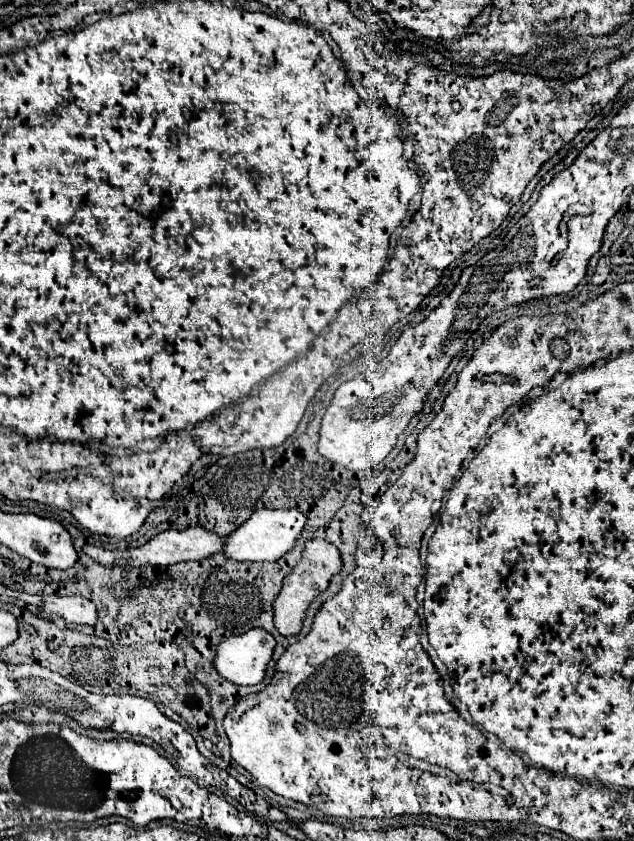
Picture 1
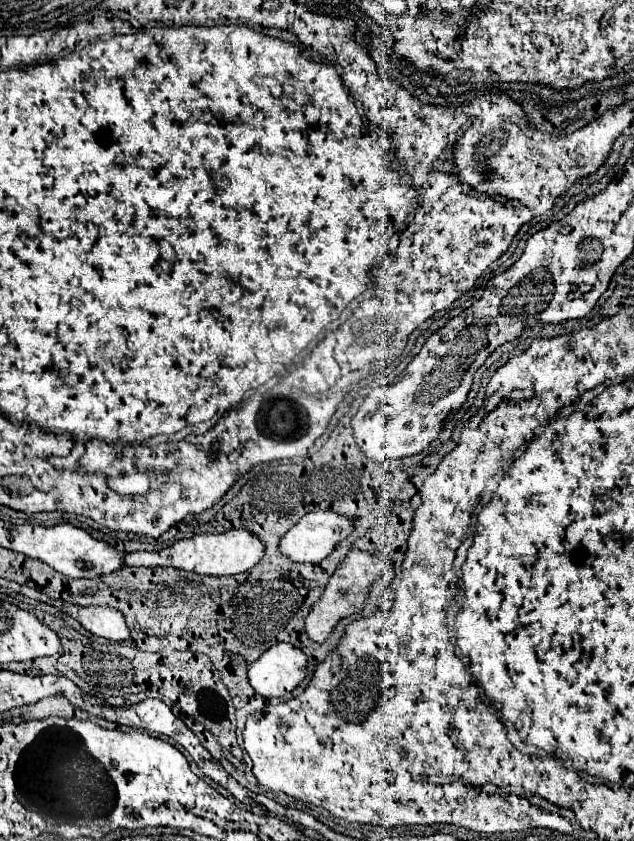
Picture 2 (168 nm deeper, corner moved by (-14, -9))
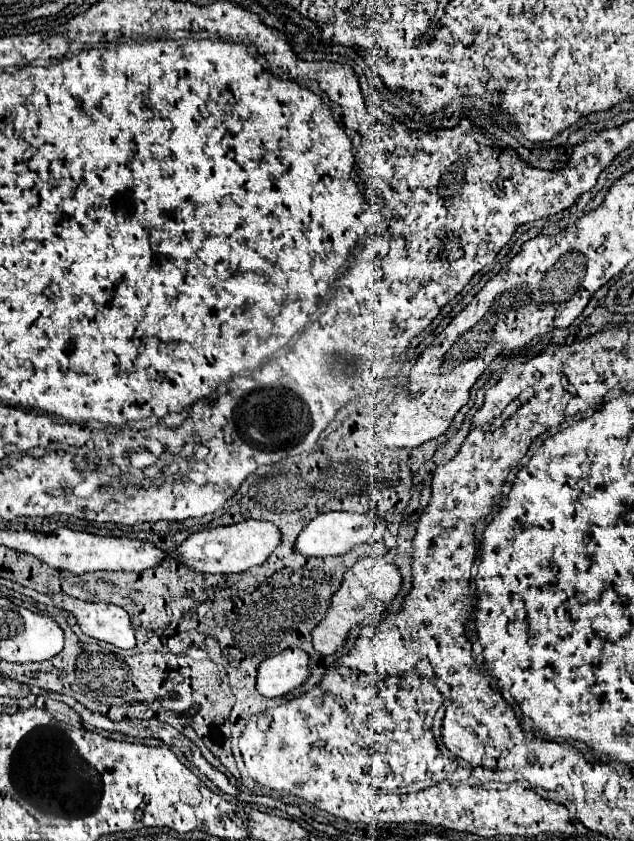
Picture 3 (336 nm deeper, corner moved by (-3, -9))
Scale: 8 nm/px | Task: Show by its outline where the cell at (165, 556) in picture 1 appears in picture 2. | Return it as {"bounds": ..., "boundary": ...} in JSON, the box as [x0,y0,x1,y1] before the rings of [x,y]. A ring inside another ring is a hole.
{"bounds":[126,528,266,576],"boundary":[[[232,528],[222,534],[198,534],[194,538],[184,538],[160,552],[132,552],[126,556],[126,566],[172,566],[204,576],[230,576],[254,568],[262,560],[264,552],[266,546],[256,534],[246,528]]]}

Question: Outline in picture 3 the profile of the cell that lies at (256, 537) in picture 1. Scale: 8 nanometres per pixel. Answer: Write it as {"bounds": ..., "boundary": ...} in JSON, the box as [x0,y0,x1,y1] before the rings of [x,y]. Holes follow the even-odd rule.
{"bounds":[295,512,385,558],"boundary":[[[323,512],[315,516],[297,536],[295,540],[295,552],[307,554],[313,558],[325,558],[325,556],[337,556],[349,552],[353,546],[369,542],[369,540],[381,540],[385,534],[385,522],[381,518],[363,516],[357,512]]]}

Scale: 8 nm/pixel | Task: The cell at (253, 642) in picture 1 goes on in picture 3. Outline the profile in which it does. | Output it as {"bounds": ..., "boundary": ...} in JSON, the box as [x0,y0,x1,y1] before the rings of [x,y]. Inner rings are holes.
{"bounds":[255,648,309,698],"boundary":[[[287,648],[259,664],[255,686],[267,698],[281,698],[301,686],[307,676],[309,656],[299,648]]]}

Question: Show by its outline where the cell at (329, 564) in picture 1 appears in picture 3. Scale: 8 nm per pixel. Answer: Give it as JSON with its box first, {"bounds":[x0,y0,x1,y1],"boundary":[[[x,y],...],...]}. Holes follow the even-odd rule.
{"bounds":[311,556,401,656],"boundary":[[[365,556],[357,560],[347,570],[347,574],[343,574],[343,582],[339,590],[331,596],[331,606],[327,614],[311,630],[315,650],[323,656],[337,652],[337,648],[343,646],[343,640],[347,638],[351,628],[355,628],[359,622],[363,622],[371,614],[381,614],[389,606],[393,596],[399,592],[399,586],[401,586],[401,574],[397,566],[393,566],[389,560],[373,558],[373,556]]]}

